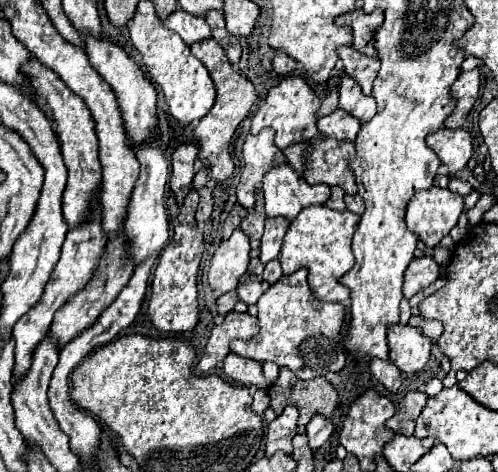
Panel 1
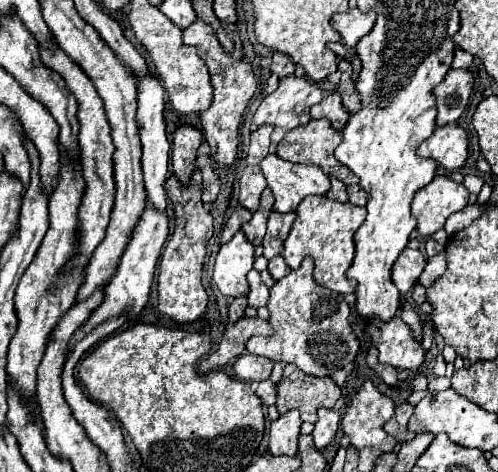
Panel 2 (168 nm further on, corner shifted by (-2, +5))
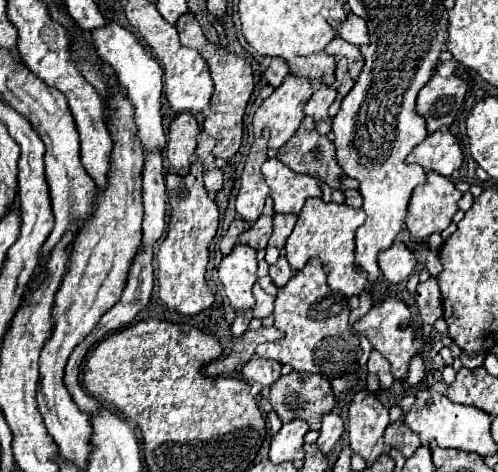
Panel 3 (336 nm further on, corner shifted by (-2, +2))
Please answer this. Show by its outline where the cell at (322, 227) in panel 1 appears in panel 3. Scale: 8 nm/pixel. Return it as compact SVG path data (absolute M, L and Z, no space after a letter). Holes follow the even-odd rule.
M308 198L284 246L292 272L302 270L306 260L320 258L328 274L328 286L332 290L338 290L346 296L360 296L368 280L364 274L354 272L354 234L364 224L364 220L366 220L364 210L356 210L352 206L334 204L334 202L326 204L322 198Z

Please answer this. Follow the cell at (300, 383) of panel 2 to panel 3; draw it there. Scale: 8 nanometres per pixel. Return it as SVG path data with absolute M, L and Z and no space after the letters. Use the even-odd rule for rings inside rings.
M290 372L286 376L280 376L278 382L274 382L270 388L270 402L282 422L300 418L300 420L308 422L310 430L318 430L320 416L332 412L332 408L336 404L330 382L326 378L322 378L320 374L310 374L310 372Z

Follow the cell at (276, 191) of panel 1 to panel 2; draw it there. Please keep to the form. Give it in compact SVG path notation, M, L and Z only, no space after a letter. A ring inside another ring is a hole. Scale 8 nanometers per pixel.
M268 155L262 159L260 167L276 197L274 211L278 213L296 211L298 203L306 195L326 195L330 189L330 179L318 165L298 165L278 159L276 155Z

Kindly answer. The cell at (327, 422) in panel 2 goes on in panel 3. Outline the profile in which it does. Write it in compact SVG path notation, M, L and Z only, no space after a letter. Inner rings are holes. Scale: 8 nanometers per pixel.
M330 412L330 414L324 414L322 416L322 428L320 428L320 436L316 440L318 448L328 454L332 450L332 446L338 442L338 438L342 436L342 430L344 430L344 422L338 414Z

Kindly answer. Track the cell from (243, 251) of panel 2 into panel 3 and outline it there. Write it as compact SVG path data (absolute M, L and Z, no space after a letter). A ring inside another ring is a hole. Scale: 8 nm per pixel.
M236 244L230 256L224 256L220 262L218 278L236 310L248 310L254 306L252 286L258 280L256 268L256 250L244 244Z

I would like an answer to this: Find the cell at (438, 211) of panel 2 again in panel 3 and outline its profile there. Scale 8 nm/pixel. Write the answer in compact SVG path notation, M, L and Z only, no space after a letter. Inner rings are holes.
M428 172L424 186L416 186L408 206L406 226L416 240L424 240L434 232L442 232L452 224L454 214L458 212L458 200L462 192L456 186L436 172Z

